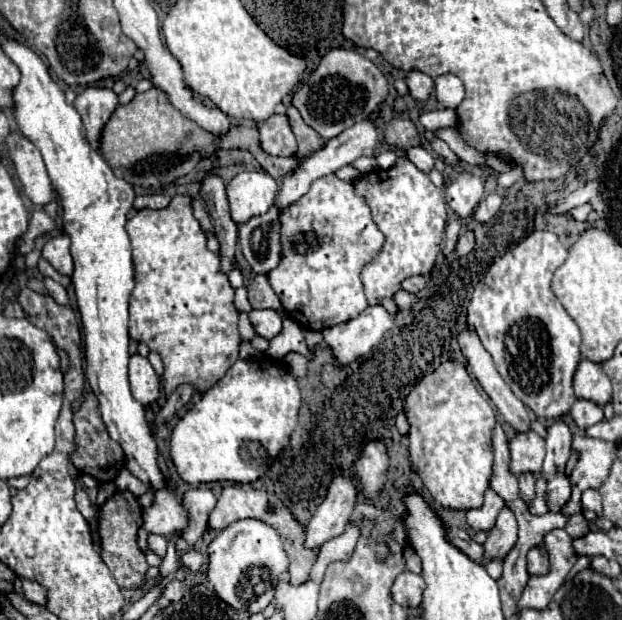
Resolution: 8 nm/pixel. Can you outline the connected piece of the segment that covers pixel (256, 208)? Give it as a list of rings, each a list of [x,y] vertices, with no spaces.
[[[242,171],[228,185],[228,203],[236,225],[264,215],[276,199],[278,183],[264,171]]]

